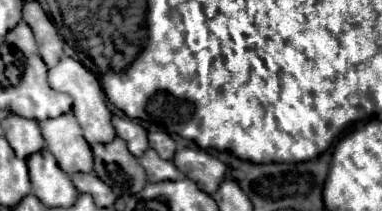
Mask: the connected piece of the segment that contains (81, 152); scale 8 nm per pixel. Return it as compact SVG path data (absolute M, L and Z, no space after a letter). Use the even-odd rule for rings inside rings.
M73 113L37 121L45 147L53 153L65 173L91 173L93 155L89 143L83 139L81 127Z

